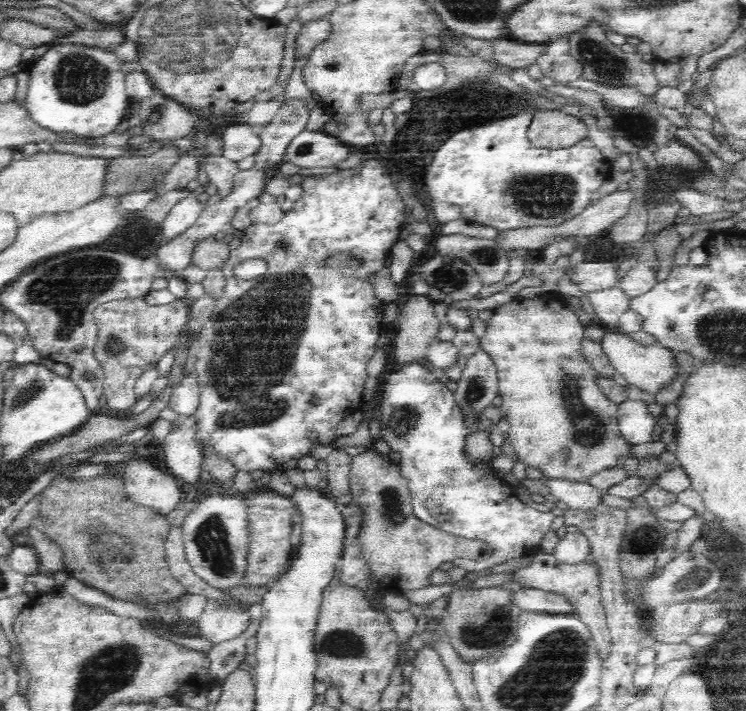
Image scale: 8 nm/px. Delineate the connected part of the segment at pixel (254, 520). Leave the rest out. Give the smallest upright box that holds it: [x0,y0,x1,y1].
[246,490,295,585]

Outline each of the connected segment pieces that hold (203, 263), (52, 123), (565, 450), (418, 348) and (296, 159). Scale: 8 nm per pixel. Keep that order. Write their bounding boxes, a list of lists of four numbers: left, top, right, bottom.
[[191,235,229,270],[23,41,131,138],[479,294,629,481],[394,295,442,372],[284,129,350,168]]

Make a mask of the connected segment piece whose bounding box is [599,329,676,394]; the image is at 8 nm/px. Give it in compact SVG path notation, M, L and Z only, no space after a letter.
M605 330L604 336L599 341L604 354L612 363L614 370L623 375L628 385L634 385L638 388L655 394L655 392L666 384L673 375L673 370L676 368L674 361L674 352L664 348L657 343L653 345L642 345L632 337L618 330Z

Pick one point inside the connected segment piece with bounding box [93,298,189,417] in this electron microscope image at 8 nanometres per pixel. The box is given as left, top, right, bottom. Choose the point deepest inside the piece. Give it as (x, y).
(132, 336)

